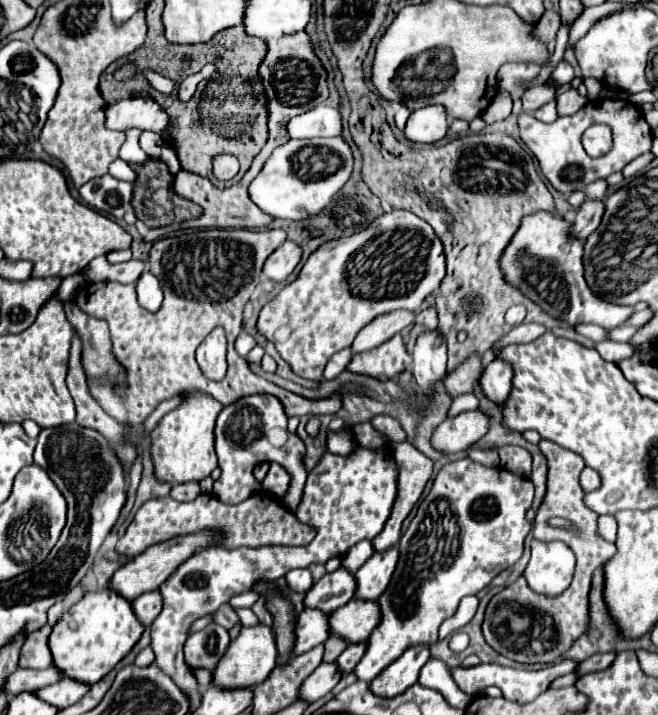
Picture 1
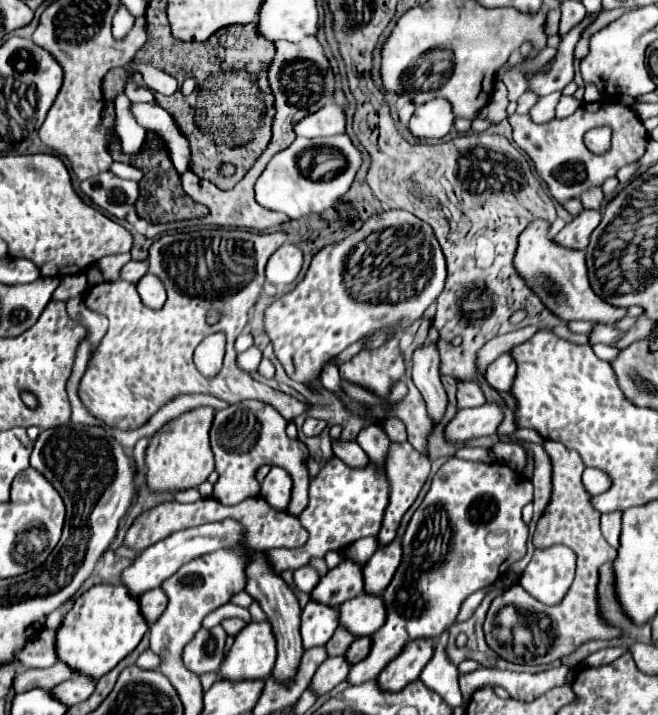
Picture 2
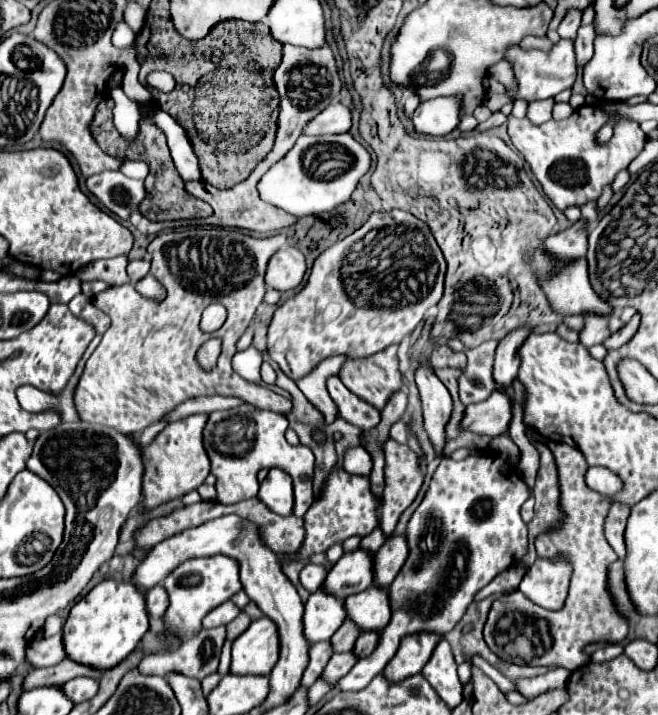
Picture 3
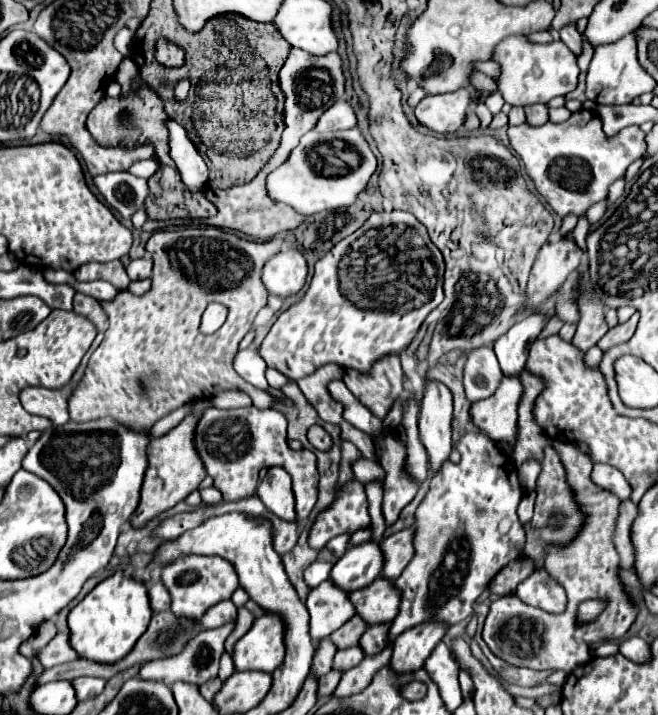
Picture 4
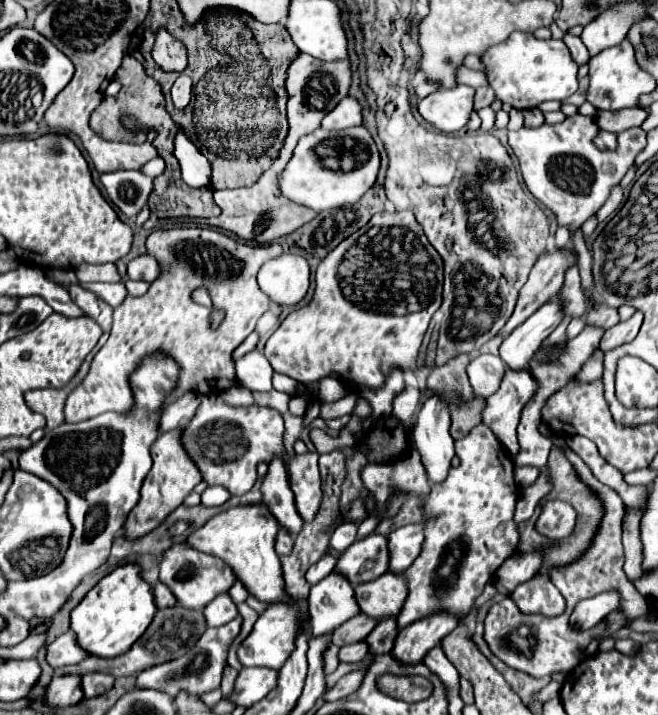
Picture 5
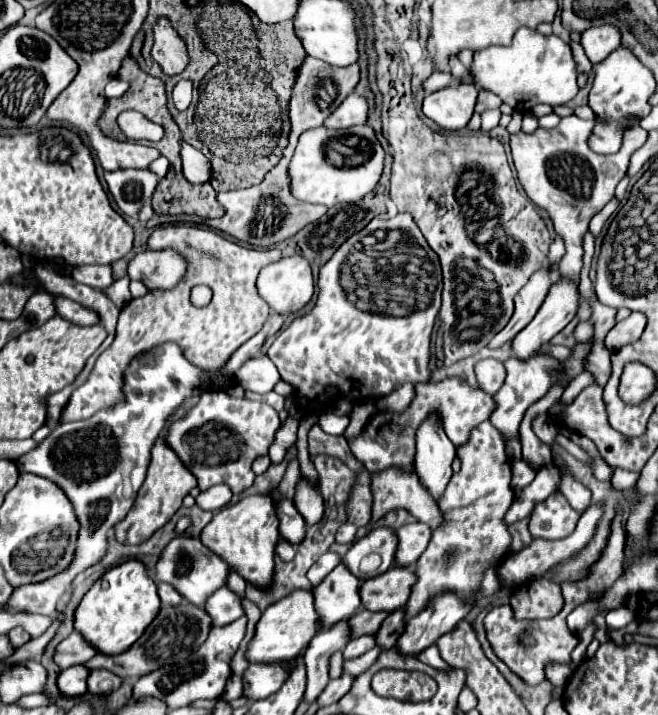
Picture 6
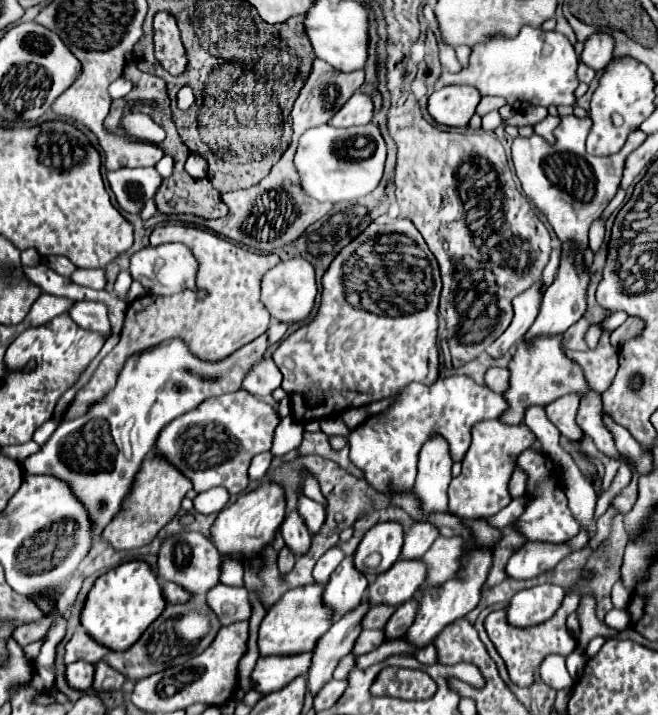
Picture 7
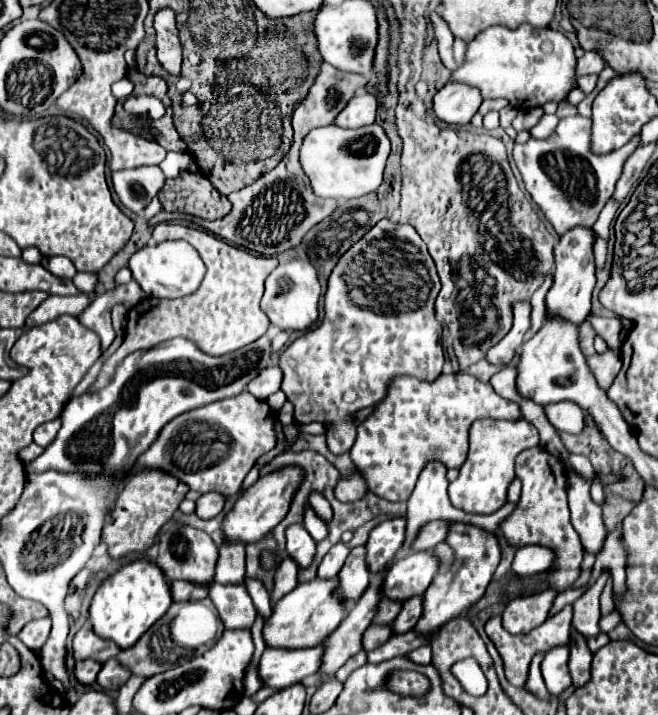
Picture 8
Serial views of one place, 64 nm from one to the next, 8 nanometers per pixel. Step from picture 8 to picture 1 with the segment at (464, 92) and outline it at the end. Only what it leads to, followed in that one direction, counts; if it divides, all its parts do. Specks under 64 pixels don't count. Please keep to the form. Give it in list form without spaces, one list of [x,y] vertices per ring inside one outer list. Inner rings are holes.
[[[440,106],[420,108],[412,112],[404,128],[404,136],[416,144],[434,144],[442,140],[446,132],[448,132],[446,112]]]

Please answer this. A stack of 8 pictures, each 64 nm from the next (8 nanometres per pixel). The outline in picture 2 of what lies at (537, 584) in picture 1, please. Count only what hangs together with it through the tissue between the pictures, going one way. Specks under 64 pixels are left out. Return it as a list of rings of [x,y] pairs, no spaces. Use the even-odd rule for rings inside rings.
[[[554,544],[548,548],[535,549],[530,564],[520,576],[520,584],[536,600],[544,604],[556,604],[570,588],[576,569],[576,554]]]

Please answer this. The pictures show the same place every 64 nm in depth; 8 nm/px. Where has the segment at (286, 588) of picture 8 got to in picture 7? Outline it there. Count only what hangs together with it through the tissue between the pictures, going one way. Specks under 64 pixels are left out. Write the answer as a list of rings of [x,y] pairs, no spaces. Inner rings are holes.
[[[284,546],[284,548],[280,550],[280,554],[278,554],[278,568],[280,568],[280,572],[290,572],[294,560],[296,560],[296,556],[292,554],[292,550]]]

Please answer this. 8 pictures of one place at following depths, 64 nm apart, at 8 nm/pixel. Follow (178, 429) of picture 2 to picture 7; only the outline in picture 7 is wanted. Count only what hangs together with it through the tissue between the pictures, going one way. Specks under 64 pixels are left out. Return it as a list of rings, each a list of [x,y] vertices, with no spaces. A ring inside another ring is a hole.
[[[160,454],[146,456],[144,468],[140,468],[140,476],[136,478],[136,488],[132,488],[132,496],[128,504],[124,504],[124,512],[120,512],[120,516],[108,524],[102,538],[116,550],[132,550],[150,544],[158,530],[162,530],[176,516],[188,490],[192,490],[192,482],[174,464],[170,464]]]

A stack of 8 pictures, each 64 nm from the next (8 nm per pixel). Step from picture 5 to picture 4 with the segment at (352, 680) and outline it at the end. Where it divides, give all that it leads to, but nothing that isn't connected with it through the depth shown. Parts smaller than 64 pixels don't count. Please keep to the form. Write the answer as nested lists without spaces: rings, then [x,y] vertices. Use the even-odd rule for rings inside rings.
[[[480,430],[468,432],[458,442],[458,452],[462,454],[462,460],[458,464],[452,464],[450,460],[442,464],[440,472],[436,472],[432,476],[430,490],[416,510],[414,558],[404,568],[400,578],[394,582],[394,586],[400,590],[400,612],[394,618],[394,622],[390,624],[388,646],[374,656],[366,656],[358,666],[354,666],[342,674],[342,680],[334,690],[334,696],[338,696],[338,698],[352,696],[370,684],[374,674],[390,662],[394,640],[404,630],[410,630],[410,628],[426,624],[426,622],[444,622],[448,626],[454,626],[458,622],[462,622],[464,618],[468,618],[472,614],[472,604],[488,588],[490,580],[504,566],[508,566],[512,560],[518,560],[524,554],[526,532],[524,532],[524,524],[518,520],[518,514],[516,514],[516,508],[524,496],[524,488],[518,482],[518,474],[516,474],[516,466],[514,466],[512,458],[504,456],[500,452],[500,448],[496,448],[496,442],[490,440]]]

